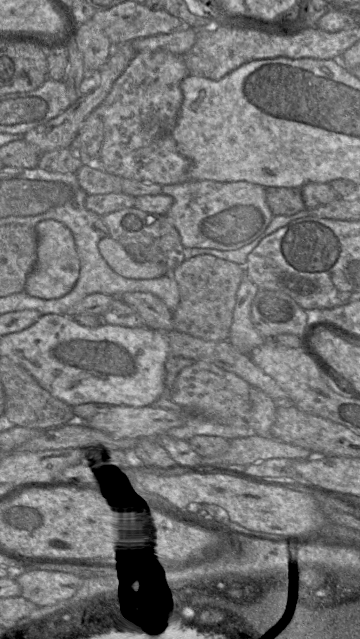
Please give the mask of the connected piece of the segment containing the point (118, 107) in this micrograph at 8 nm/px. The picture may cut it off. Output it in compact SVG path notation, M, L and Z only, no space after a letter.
M144 51L137 53L126 70L115 81L105 100L94 110L104 125L104 140L100 152L100 168L122 178L160 185L183 183L190 180L190 162L177 148L172 129L183 102L181 81L188 76L182 55L169 51Z

